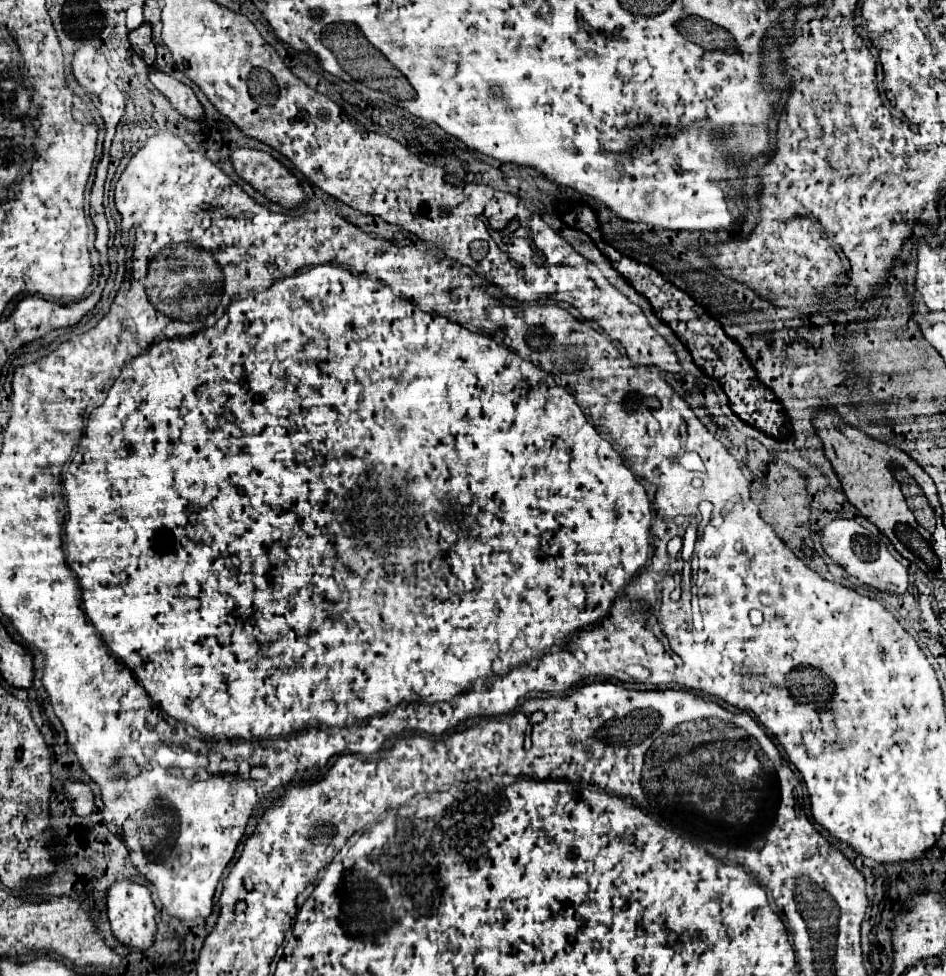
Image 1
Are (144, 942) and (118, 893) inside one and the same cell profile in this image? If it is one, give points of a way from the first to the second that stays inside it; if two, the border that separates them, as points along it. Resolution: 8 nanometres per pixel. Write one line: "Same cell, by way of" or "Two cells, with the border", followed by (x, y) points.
Same cell, by way of (124, 903)

